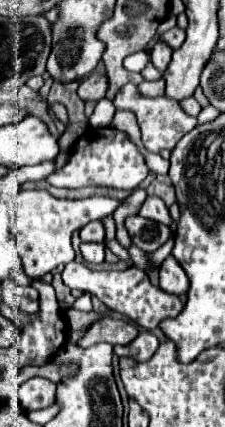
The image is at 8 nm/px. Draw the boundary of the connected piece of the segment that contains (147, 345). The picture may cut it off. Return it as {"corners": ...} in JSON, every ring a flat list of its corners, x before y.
{"corners":[[143,330,127,346,115,346,115,352,117,352,117,356,131,356,137,362,145,362,145,360,149,360,155,354,157,346,159,346,159,340,151,332,145,332]]}

